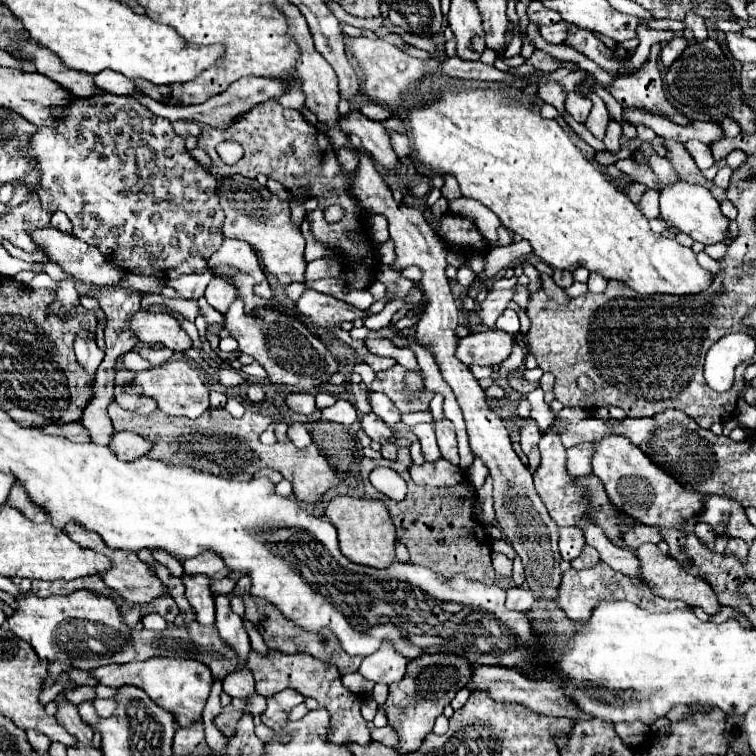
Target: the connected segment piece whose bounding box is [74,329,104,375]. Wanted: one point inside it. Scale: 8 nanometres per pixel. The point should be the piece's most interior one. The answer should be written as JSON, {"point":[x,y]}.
{"point":[89,356]}

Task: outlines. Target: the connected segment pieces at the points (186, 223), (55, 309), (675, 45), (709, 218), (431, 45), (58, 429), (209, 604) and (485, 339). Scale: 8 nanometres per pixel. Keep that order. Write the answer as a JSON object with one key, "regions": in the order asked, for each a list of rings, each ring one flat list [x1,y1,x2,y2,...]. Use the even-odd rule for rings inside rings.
{"regions":[[[100,93,94,97,78,97,72,99,66,107,50,107,52,113,64,113,62,119,58,119,58,125,52,127,38,127,32,135,28,135,26,145,20,147,20,151,34,163,34,167,40,169,40,181,38,181,38,197,42,201,42,207,48,211,64,211,68,219,74,225,72,235,86,241,88,245,94,245,102,255,106,255,108,261,116,263,118,267,136,273,136,275,152,275,162,281,176,279,182,273,200,273,208,269,208,259,210,255,222,245,222,221,224,213,218,205,218,195,216,195,216,177,206,173,196,159,192,159,184,147,184,139,178,137,172,129,172,123,164,117,156,117,150,109,140,105,136,99,130,97,118,97,112,93]],[[64,279,64,281,58,281,58,289,54,291,54,301,48,305,48,309,52,313,56,313,60,319,68,321,68,319,74,319,74,311,82,309,80,305,80,295,74,287,74,283,70,279]],[[674,37,672,41,668,41,668,43,662,47,662,53,660,53,662,65,668,67,684,49,686,49,686,39,684,39,684,37]],[[676,177,676,181,662,185,662,189,658,191,660,191,660,217,668,221,672,227,676,227,682,233,688,233,694,241,700,241,704,245,722,243,726,239,730,221,720,213,720,203,712,197,712,193,704,185,692,185]],[[388,23,388,25,390,25,390,29,392,29,392,33,402,35,406,43,410,43,410,45,414,45,414,47,418,47,418,49,424,49,424,51,428,51,428,53,434,53,434,51,436,51,436,43,434,43,430,37,414,37,414,35,410,35,410,33,400,31,400,29,394,27,392,23]],[[68,423,68,425,46,425,46,427,40,427,40,431,48,433,48,435,64,435,66,439,70,441,90,441,88,433,84,431,82,423]],[[182,575,182,579,196,621,200,625,214,627,214,597,208,587,210,579,206,575]],[[482,331,472,333,458,341,456,357,464,365,500,365,510,357,514,347,514,337,506,331]]]}

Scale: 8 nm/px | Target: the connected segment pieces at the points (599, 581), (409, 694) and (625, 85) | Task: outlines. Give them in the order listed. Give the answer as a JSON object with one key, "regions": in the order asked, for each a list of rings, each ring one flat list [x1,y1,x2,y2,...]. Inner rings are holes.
{"regions":[[[599,561,594,567,576,571,576,569,568,569,562,575,562,583,558,587,558,599,556,603,560,603,560,607,564,609,564,613,568,615,568,619,576,619,576,621,586,621,590,617,590,611,596,607,598,601,608,599,608,601,616,601,616,599,626,599,636,603,640,609,648,609,648,611,670,611,676,609,674,601,666,601,662,597,656,597,654,593,650,593,648,585,644,585,640,579,636,577,628,577,624,573,614,571,610,565]],[[422,655,408,663,406,675,400,683,390,687,388,699,382,705,388,717,388,725,400,735,400,747,394,747,398,753,414,753,420,749,428,733,432,733,434,719,442,715,442,709,450,705,454,695,468,685,470,679,470,661,456,655]],[[660,43,652,45,652,55,648,57,648,61,624,75,618,77,608,91,616,97,616,101,622,107,638,107,638,109,646,109,650,113,668,117,670,121,678,123,678,125,692,125,692,121,682,115,666,97,664,87,662,87,662,79,660,79,660,71,658,71,658,53,660,53]]]}

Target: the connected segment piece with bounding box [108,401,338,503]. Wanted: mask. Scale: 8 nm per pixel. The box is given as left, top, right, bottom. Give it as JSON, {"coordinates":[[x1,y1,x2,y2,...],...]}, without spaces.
{"coordinates":[[112,401,108,405,108,415,112,419,114,429,128,429,138,435,144,435,144,439,152,439,154,447,148,457,168,465,188,465,196,471,208,471,212,475,240,481,248,481,262,467,270,467,280,471,284,479,294,485,296,499,308,503,316,503,328,489,338,485,334,469,328,465,326,457,316,449,314,443,304,449,294,447,290,439,276,441,274,445,260,443,258,437,262,431,266,431,272,419,270,415,262,415,252,409,246,409,242,419,234,419,226,409,210,407,204,415,192,421,188,417,166,417,162,413,156,413,152,417,128,415,116,401]]}

